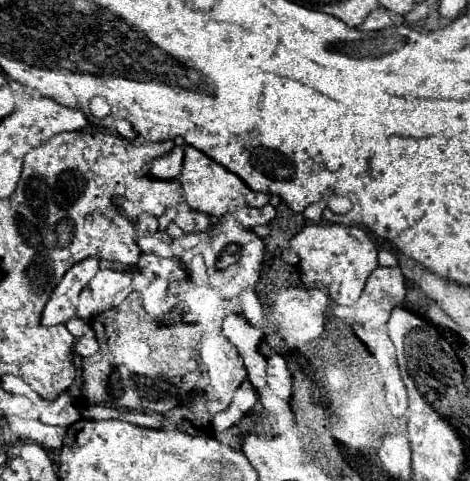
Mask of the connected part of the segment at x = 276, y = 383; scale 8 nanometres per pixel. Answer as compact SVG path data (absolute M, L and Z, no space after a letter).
M274 354L270 360L268 360L268 386L270 390L288 400L290 394L292 394L292 382L290 382L290 372L286 368L286 362L282 356Z

